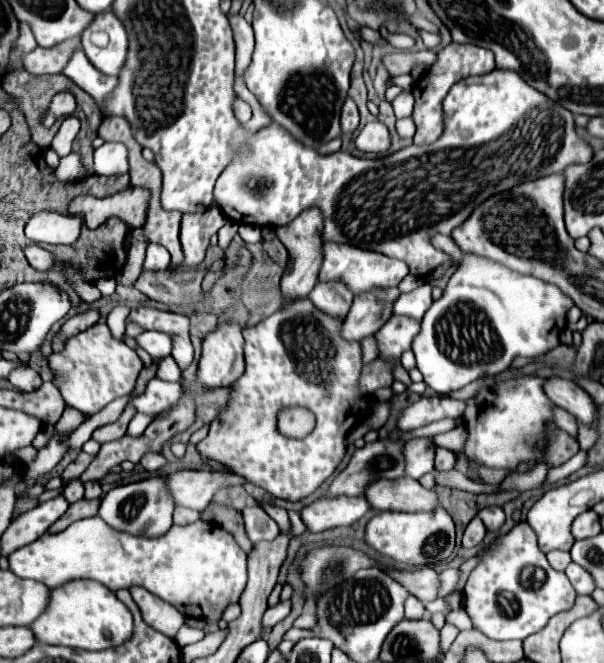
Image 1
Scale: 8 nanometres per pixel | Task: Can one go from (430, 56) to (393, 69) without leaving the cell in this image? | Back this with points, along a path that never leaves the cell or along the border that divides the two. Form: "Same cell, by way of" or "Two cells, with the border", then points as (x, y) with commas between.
Same cell, by way of (411, 57)

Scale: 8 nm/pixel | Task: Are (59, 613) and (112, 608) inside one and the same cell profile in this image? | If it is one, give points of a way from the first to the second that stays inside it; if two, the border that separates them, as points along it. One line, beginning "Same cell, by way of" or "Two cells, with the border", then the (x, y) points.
Same cell, by way of (78, 613), (91, 618)

